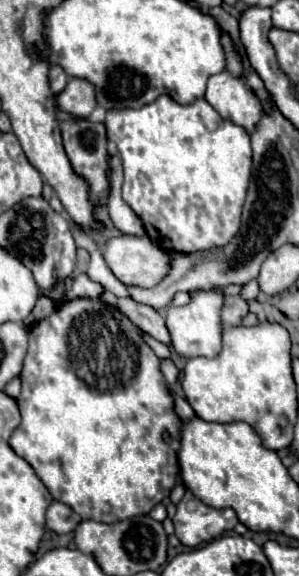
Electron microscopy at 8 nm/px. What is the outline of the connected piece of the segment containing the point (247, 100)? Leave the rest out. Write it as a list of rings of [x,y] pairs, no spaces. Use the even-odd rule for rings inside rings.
[[[222,71],[208,79],[208,89],[204,99],[232,123],[244,127],[248,133],[256,129],[256,123],[262,119],[262,105],[252,93],[246,77],[228,75]]]

